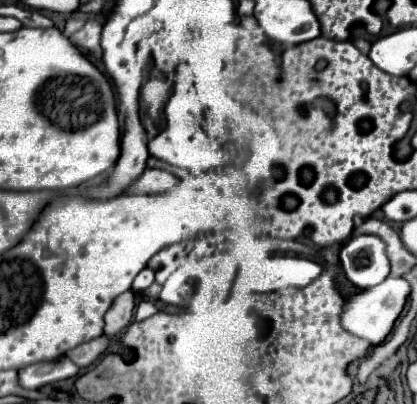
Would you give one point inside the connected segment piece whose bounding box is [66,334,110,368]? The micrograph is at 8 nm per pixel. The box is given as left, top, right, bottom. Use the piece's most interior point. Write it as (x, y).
(86, 354)

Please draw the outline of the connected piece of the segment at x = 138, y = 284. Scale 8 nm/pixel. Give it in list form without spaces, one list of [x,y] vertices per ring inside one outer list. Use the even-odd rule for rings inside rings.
[[[144,268],[136,278],[134,278],[134,284],[132,284],[132,290],[138,292],[138,290],[144,290],[148,288],[150,284],[154,282],[154,272],[150,268]]]

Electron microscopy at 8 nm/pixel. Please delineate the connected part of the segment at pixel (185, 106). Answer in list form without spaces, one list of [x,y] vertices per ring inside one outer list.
[[[178,62],[176,70],[168,76],[166,80],[172,82],[172,94],[166,102],[166,118],[168,118],[168,126],[164,132],[160,132],[158,136],[154,136],[152,140],[148,140],[148,152],[150,156],[168,162],[172,166],[178,168],[190,168],[194,166],[194,172],[206,172],[206,170],[214,170],[214,168],[222,168],[228,162],[236,160],[236,156],[230,156],[228,150],[224,150],[218,142],[212,142],[206,138],[204,130],[200,128],[198,120],[202,118],[204,106],[198,102],[196,92],[194,92],[194,84],[192,84],[192,74],[188,70],[188,66],[184,62]]]

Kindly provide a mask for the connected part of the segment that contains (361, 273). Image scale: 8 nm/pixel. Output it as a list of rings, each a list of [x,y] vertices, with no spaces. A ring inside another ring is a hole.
[[[378,236],[350,238],[340,250],[340,264],[346,278],[358,288],[372,288],[390,274],[386,244]]]

